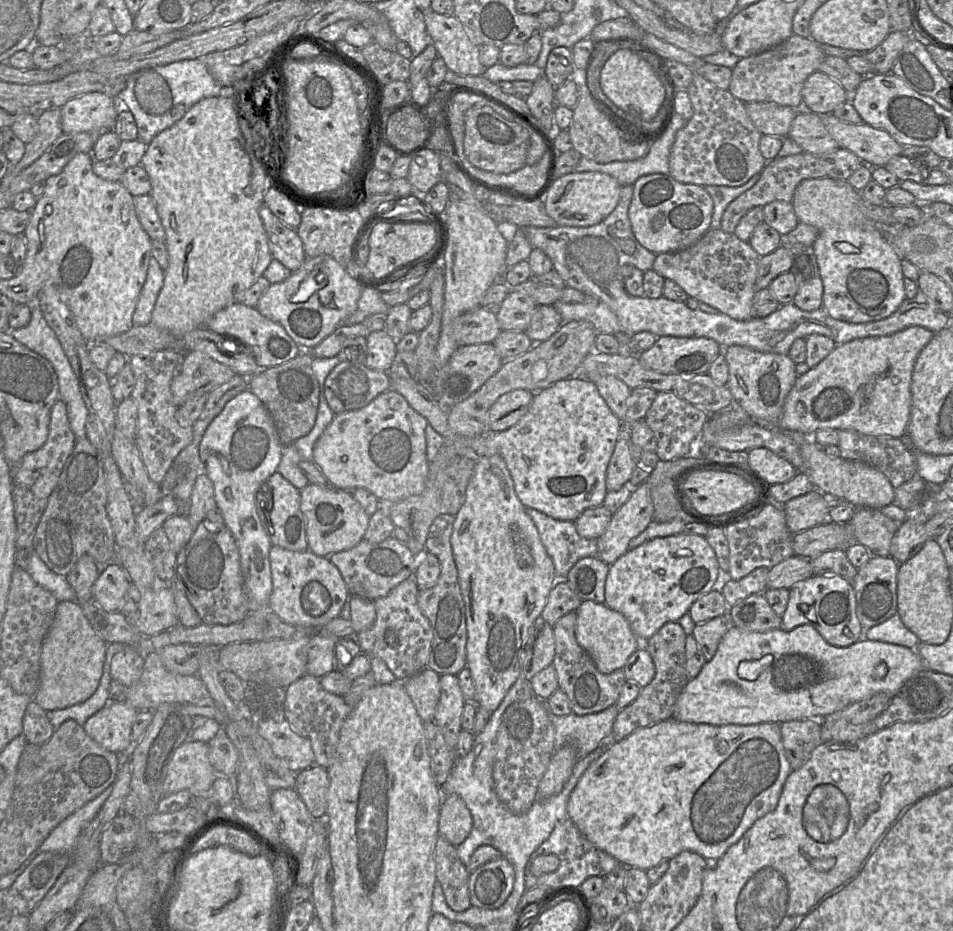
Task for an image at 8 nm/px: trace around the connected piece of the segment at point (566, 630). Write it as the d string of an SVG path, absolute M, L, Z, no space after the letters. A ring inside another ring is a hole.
M571 611L561 616L552 626L555 638L555 655L552 665L557 673L558 688L568 696L572 713L576 715L594 714L616 705L627 679L623 669L603 674L596 668L591 656L576 640L575 624L576 612Z

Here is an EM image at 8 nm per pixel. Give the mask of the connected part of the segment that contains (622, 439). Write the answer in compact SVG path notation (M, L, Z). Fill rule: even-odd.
M623 426L606 470L606 489L614 491L629 484L633 471L633 459L629 450L629 427Z

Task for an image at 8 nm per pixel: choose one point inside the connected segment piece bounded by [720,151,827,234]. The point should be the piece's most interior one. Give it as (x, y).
(778, 180)

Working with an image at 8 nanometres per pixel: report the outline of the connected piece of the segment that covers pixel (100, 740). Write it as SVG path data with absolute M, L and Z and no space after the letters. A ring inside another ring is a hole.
M124 700L109 702L104 708L91 716L83 725L86 734L102 748L118 755L129 755L132 742L132 726L138 711Z

